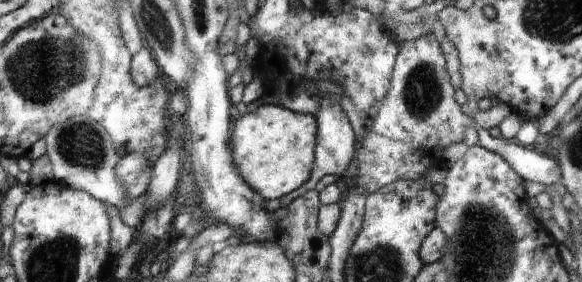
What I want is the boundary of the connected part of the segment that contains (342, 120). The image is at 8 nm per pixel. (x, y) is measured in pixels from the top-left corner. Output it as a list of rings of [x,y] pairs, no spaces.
[[[322,96],[320,111],[315,115],[318,120],[318,135],[315,147],[315,162],[312,175],[297,190],[285,194],[281,199],[282,207],[287,207],[293,200],[305,195],[307,192],[314,190],[316,184],[325,176],[325,174],[336,174],[339,179],[350,167],[356,153],[356,136],[352,129],[351,123],[345,112],[340,107],[334,96]]]

